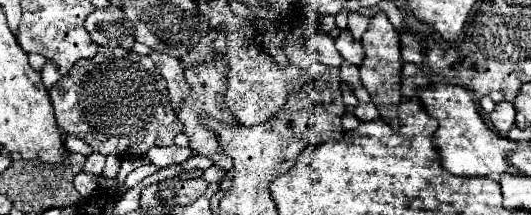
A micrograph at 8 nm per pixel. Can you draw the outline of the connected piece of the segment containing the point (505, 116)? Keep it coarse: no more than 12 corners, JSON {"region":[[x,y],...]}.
{"region":[[498,102],[488,120],[498,132],[514,126],[512,102]]}

